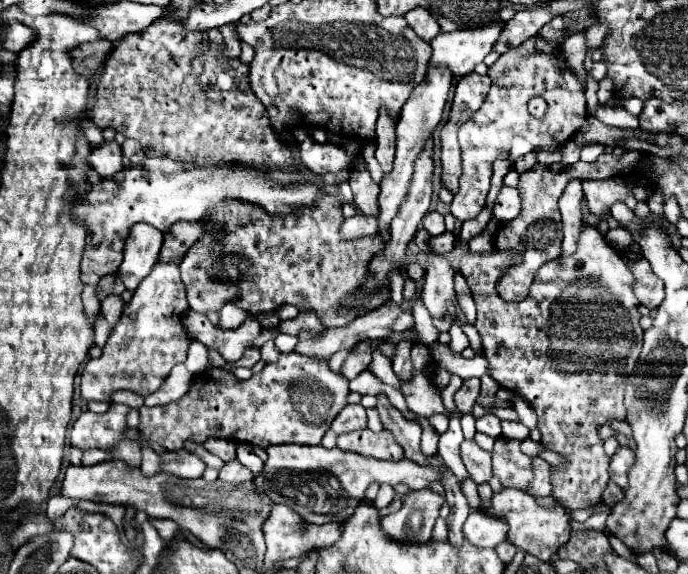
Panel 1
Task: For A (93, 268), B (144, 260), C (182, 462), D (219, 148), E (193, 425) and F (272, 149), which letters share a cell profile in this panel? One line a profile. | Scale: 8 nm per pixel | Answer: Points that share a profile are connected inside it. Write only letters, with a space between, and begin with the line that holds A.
A
B
C
D F
E

